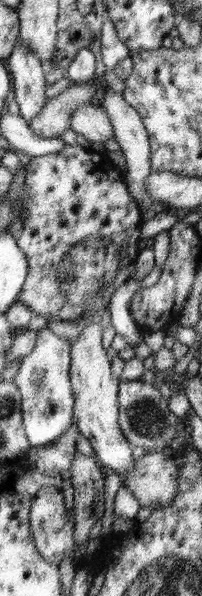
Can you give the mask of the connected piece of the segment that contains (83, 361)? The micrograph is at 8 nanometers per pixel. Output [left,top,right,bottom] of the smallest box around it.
[71,323,135,478]

